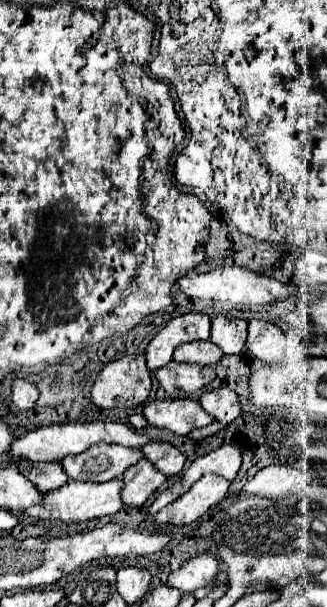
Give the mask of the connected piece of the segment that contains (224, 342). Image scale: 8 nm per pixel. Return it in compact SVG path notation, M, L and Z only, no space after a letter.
M218 315L212 319L212 343L216 343L226 355L236 355L246 343L246 321L236 317Z

